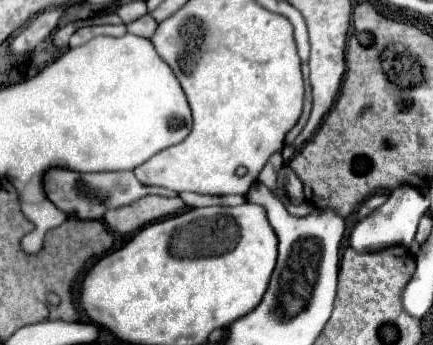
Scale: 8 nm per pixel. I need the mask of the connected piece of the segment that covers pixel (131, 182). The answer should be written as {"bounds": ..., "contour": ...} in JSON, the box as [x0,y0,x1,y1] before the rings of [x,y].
{"bounds":[45,170,175,220],"contour":[[[49,170],[45,174],[45,194],[65,214],[89,216],[89,218],[81,218],[81,220],[101,220],[109,208],[127,206],[147,194],[173,196],[175,192],[167,190],[167,188],[159,188],[159,186],[145,186],[135,178],[135,174],[131,170],[127,170],[127,172],[89,172],[89,174],[81,174],[81,172],[73,172],[73,170]]]}

